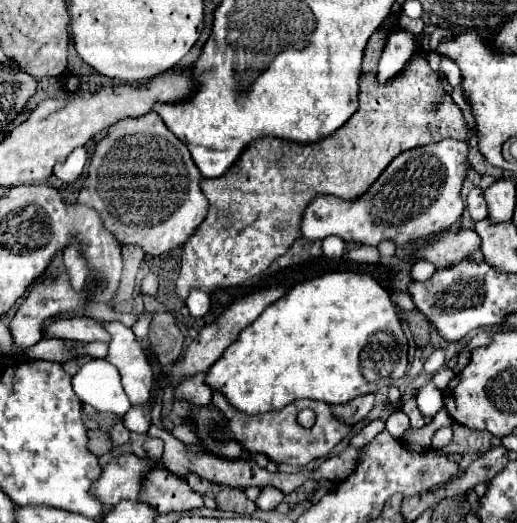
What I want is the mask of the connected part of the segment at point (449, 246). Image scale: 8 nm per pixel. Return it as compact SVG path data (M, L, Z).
M456 228L444 232L436 242L416 248L416 260L428 260L436 268L448 268L464 258L470 258L470 252L480 246L480 236L474 230Z

